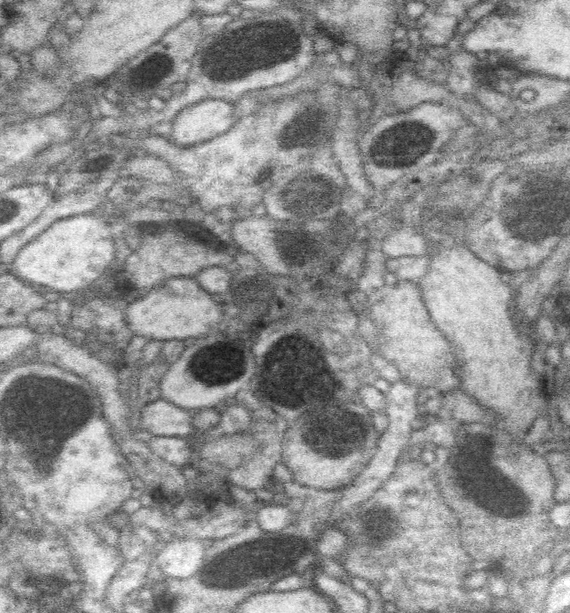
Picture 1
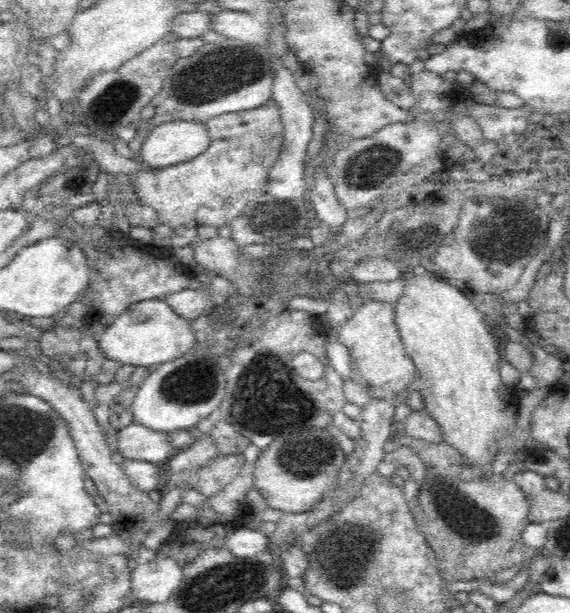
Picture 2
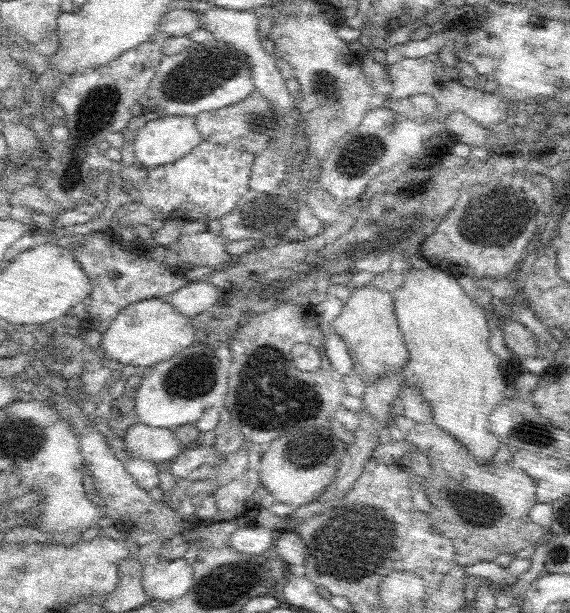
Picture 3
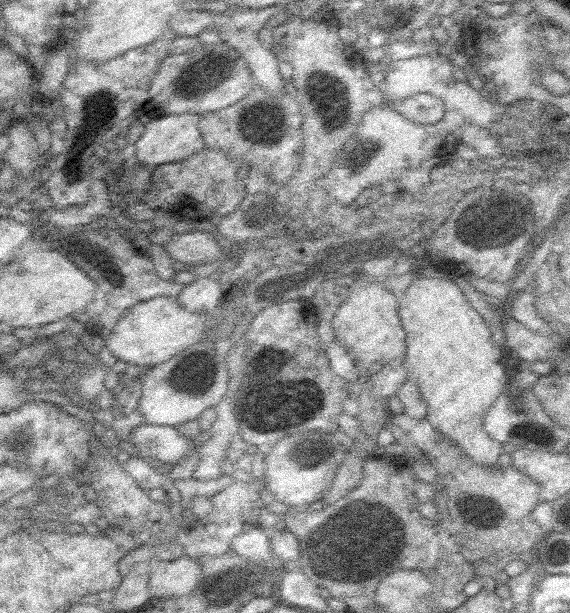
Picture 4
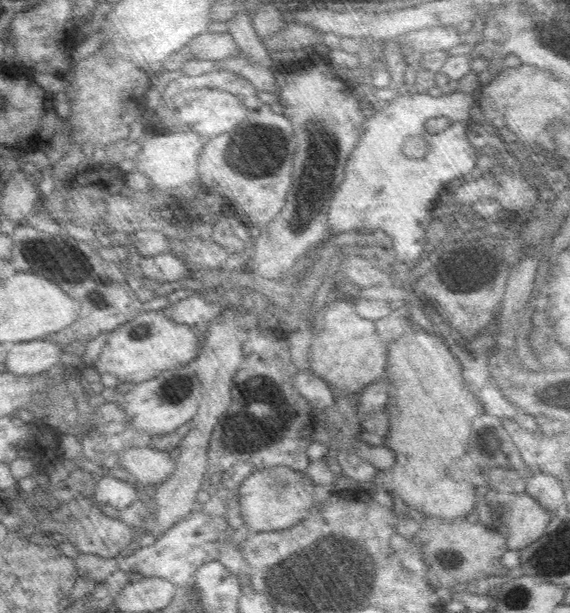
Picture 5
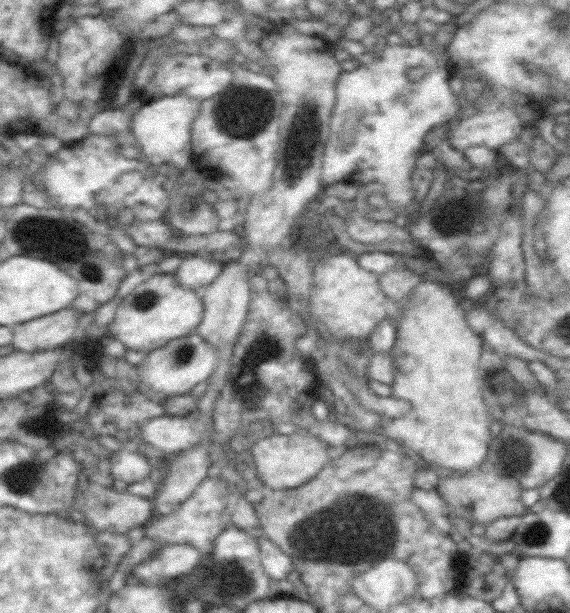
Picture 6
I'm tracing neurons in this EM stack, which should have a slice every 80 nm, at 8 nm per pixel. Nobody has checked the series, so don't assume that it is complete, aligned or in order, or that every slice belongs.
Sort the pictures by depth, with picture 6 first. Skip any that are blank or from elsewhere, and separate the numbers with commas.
6, 5, 4, 3, 2, 1

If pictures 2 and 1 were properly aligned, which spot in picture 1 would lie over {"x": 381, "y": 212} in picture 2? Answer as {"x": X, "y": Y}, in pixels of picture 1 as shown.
{"x": 414, "y": 189}

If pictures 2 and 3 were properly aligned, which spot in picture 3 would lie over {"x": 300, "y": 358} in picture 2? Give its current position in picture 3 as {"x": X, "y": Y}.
{"x": 296, "y": 350}

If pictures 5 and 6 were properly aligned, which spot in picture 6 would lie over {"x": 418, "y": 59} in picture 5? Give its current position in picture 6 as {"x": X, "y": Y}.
{"x": 395, "y": 7}

